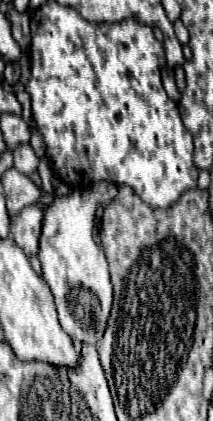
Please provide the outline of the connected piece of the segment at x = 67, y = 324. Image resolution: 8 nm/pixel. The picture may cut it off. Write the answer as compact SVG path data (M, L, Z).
M95 183L91 189L75 191L71 197L57 197L53 205L45 207L45 219L43 219L43 231L41 231L41 241L39 241L39 259L43 267L43 279L47 279L47 285L51 287L51 293L55 297L57 313L59 313L59 323L63 331L75 341L75 343L89 343L97 345L105 333L109 313L111 313L111 303L113 303L113 283L109 275L109 265L105 259L103 249L93 241L93 235L69 235L69 217L73 223L73 231L77 233L87 233L93 229L93 219L95 219L95 209L99 205L99 187L101 183Z

